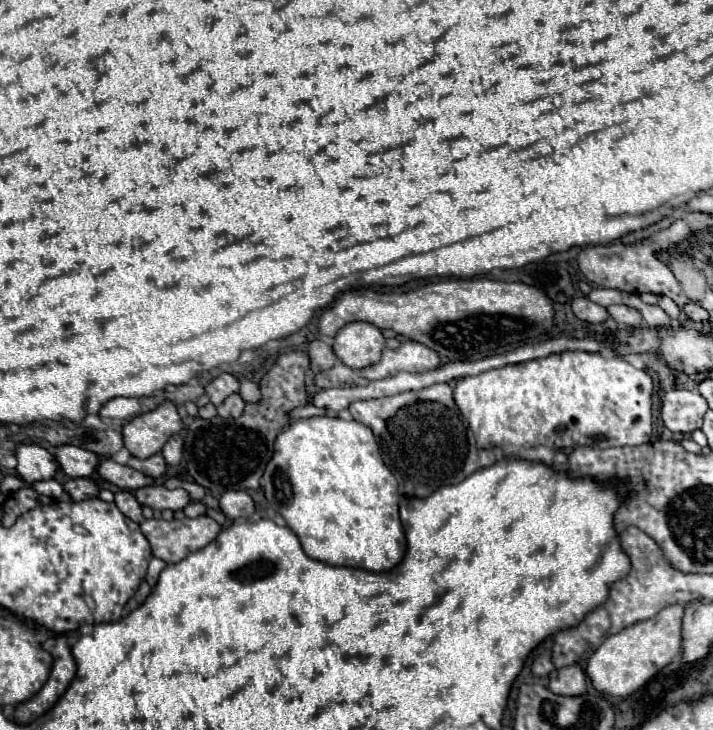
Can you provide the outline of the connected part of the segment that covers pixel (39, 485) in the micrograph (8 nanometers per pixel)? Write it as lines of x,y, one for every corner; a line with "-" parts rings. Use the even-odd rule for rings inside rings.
47,479
47,481
37,481
33,485
33,489
39,493
39,495
45,495
45,497
51,497
51,499
61,499
63,497
63,487
55,481
55,479

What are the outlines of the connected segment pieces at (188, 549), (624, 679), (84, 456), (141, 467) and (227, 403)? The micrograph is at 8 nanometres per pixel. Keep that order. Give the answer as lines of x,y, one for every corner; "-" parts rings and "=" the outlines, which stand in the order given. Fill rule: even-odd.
205,515
181,521
147,519
139,527
151,545
153,557
163,559
167,565
179,563
189,553
203,549
221,531
221,527
=
671,605
665,607
653,619
635,623
623,629
621,633
607,637
587,661
585,673
591,679
591,685
605,697
627,697
635,693
657,671
661,671
679,655
681,619
683,619
683,605
=
75,445
57,447
53,457
57,459
61,471
67,477
91,477
99,463
97,455
91,455
91,451
83,451
81,447
=
157,453
157,455
151,455
151,457
147,457
147,459
131,457
131,459
127,461
127,465
129,465
131,469
147,475
147,477
153,477
153,479
161,477
161,475
165,473
165,467
167,467
167,465
163,463
163,457
161,457
159,453
=
233,393
217,407
217,411
221,417
239,417
243,413
243,407
245,407
245,401
241,399
241,395

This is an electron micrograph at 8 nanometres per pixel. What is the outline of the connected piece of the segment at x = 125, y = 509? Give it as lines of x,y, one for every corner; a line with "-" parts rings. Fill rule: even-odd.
119,491
115,493
115,505
119,507
119,511
129,517
131,521
135,523
141,523
143,521
143,515
141,515
141,507
137,503
137,499
133,497
131,491

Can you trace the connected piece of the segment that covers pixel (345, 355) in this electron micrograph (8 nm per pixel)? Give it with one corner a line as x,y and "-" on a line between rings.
363,321
347,323
343,329
339,329
333,343
335,355
351,369
375,365
381,359
383,349
385,349
383,333
375,325

